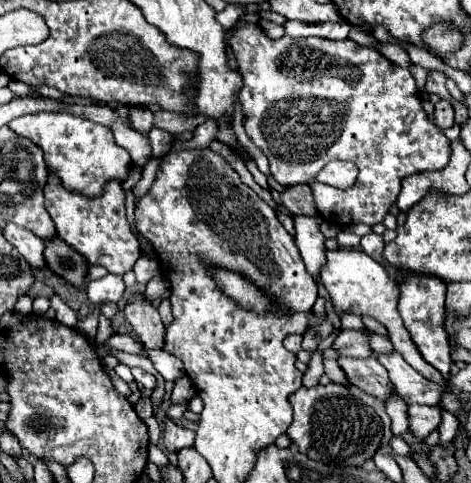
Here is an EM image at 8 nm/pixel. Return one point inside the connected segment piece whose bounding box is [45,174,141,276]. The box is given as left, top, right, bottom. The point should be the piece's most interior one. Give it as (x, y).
(98, 229)

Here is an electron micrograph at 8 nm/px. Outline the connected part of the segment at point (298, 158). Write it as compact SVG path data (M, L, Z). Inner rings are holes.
M237 22L235 24L235 32L233 36L229 38L229 48L237 60L237 66L239 66L239 72L245 80L245 88L241 90L241 104L243 104L243 110L245 110L245 130L247 130L247 136L255 142L255 146L261 148L261 152L267 156L269 160L269 166L271 166L271 172L273 172L273 178L279 182L279 184L285 184L285 186L293 186L293 184L309 184L311 186L311 192L313 192L313 200L317 204L317 210L319 214L331 222L331 224L337 224L337 226L349 226L349 224L367 224L367 226L373 226L373 224L379 224L383 222L383 218L389 214L391 206L397 202L397 196L401 192L401 180L409 174L415 174L415 172L423 172L423 170L441 170L447 166L449 162L449 156L451 156L451 142L447 140L447 136L427 118L425 110L423 110L423 102L419 98L419 90L417 90L417 84L415 84L415 78L411 76L409 70L405 68L399 68L397 64L389 62L385 56L381 56L377 50L373 48L367 48L367 46L359 46L357 42L353 40L325 40L325 38L315 38L315 36L309 36L309 38L291 38L291 36L283 36L283 38L269 38L261 26L257 24L251 24L251 22ZM331 160L349 160L353 164L357 164L359 168L359 176L357 176L357 184L353 184L351 188L347 190L339 190L339 188L333 188L329 184L321 184L315 180L315 176L321 172L321 168L331 162Z

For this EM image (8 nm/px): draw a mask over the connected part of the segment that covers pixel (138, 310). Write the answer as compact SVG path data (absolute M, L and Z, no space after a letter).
M137 294L131 304L127 304L125 318L147 350L161 350L163 348L165 326L161 322L161 316L149 302L143 300L141 294Z

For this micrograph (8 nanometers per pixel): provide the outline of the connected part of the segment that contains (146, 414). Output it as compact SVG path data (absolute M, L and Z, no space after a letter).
M150 397L141 398L134 406L137 415L142 420L149 418L153 415L153 408Z

